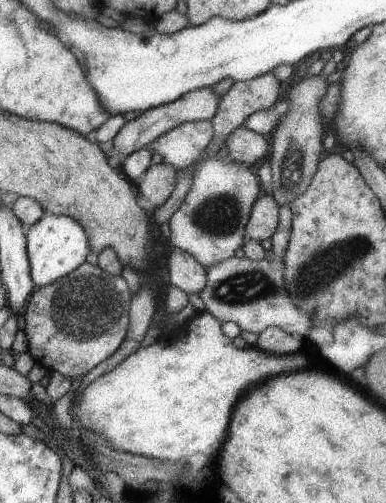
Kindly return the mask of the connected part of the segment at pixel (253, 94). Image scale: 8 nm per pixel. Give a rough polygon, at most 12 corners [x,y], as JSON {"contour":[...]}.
{"contour":[[267,74],[235,81],[210,120],[217,153],[245,119],[278,101],[280,82]]}

